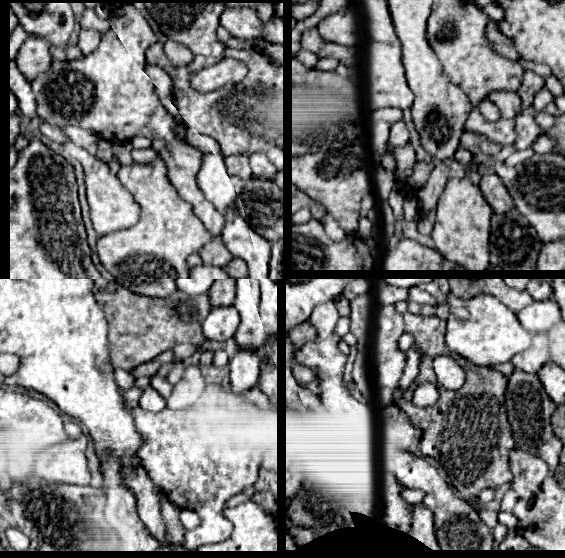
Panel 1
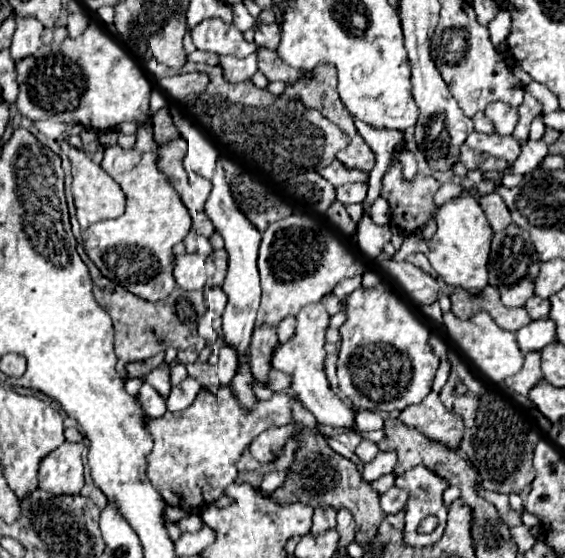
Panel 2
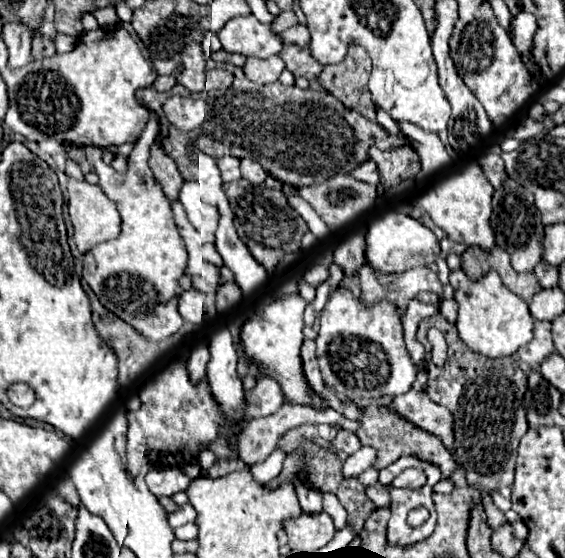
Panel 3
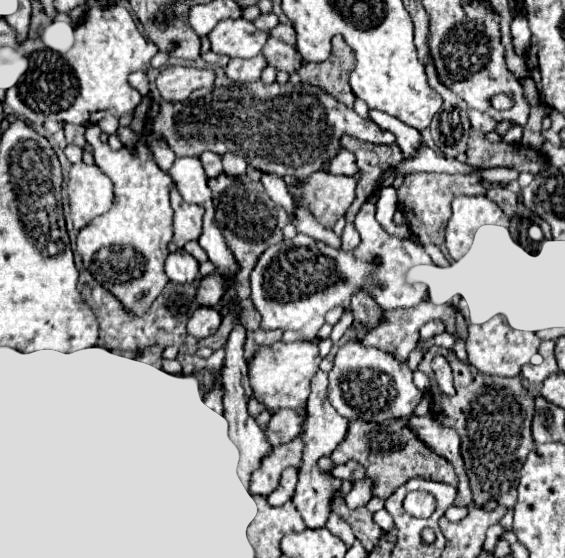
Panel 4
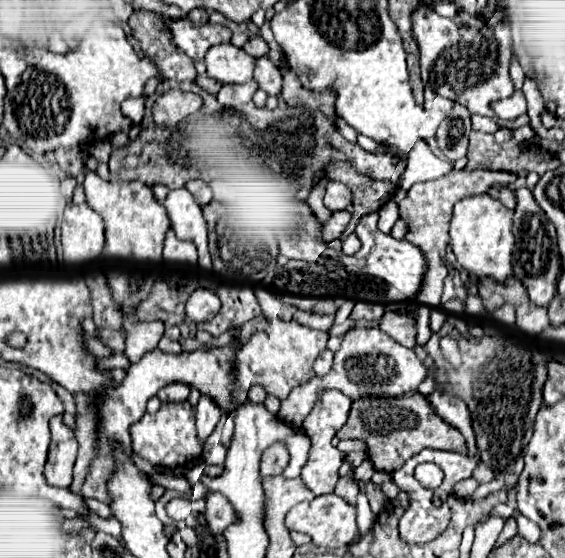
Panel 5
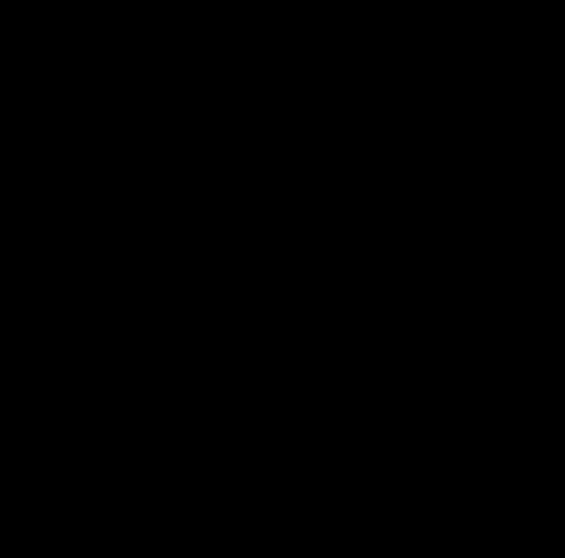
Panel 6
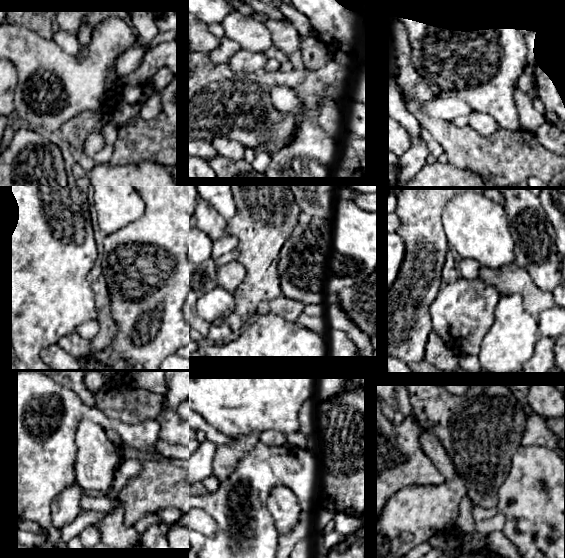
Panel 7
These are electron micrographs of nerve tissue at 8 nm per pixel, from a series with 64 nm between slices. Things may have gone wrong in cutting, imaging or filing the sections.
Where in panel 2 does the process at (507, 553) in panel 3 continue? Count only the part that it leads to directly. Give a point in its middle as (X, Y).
(521, 537)

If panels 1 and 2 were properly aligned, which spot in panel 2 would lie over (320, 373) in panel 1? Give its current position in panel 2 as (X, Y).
(303, 376)

